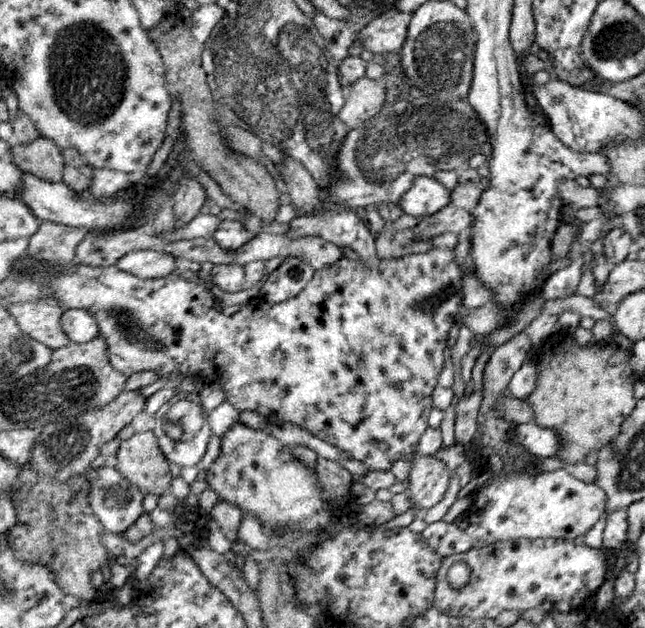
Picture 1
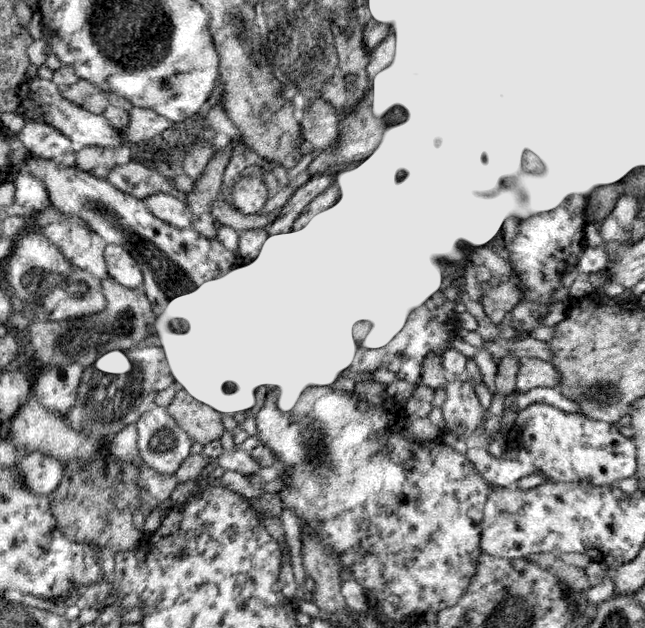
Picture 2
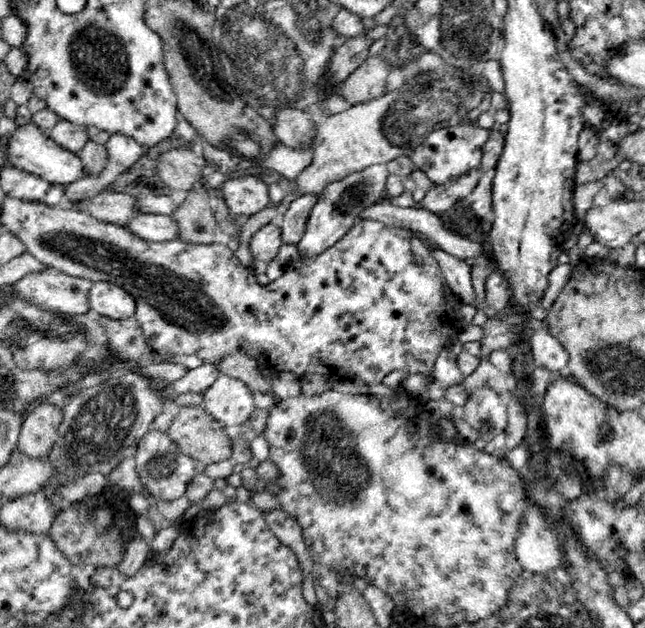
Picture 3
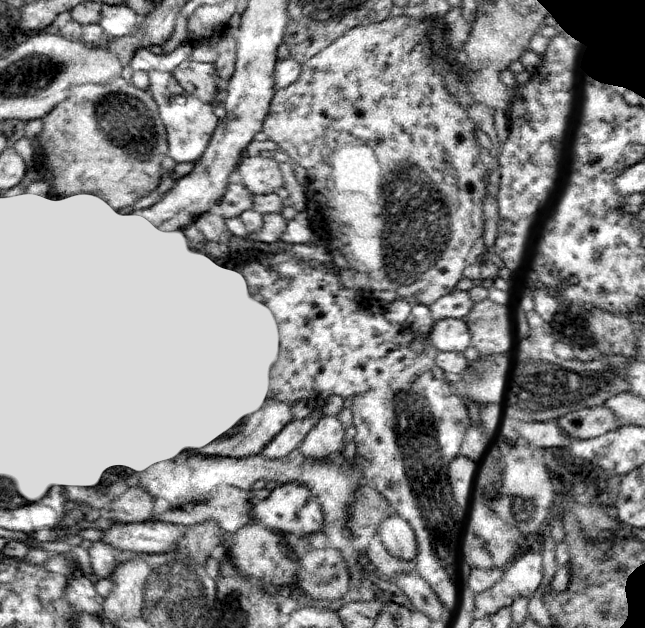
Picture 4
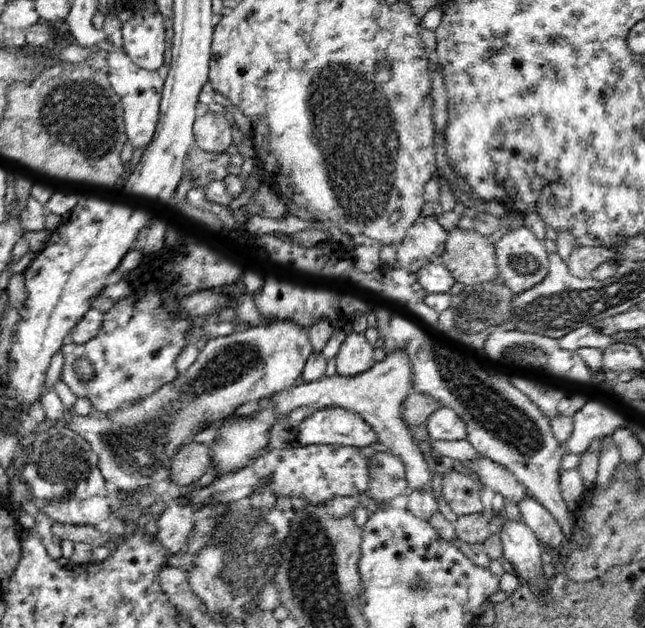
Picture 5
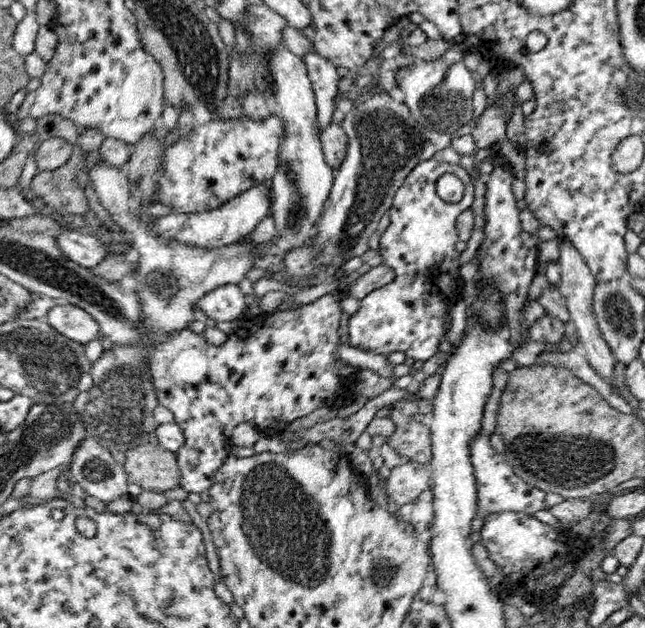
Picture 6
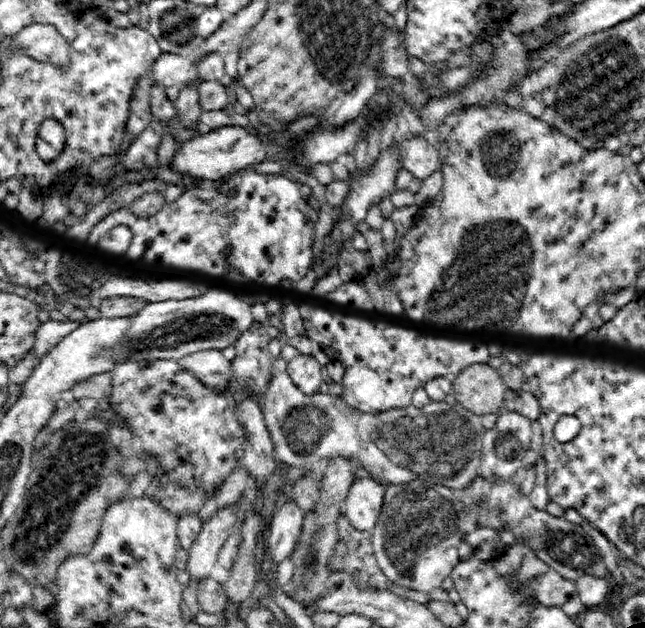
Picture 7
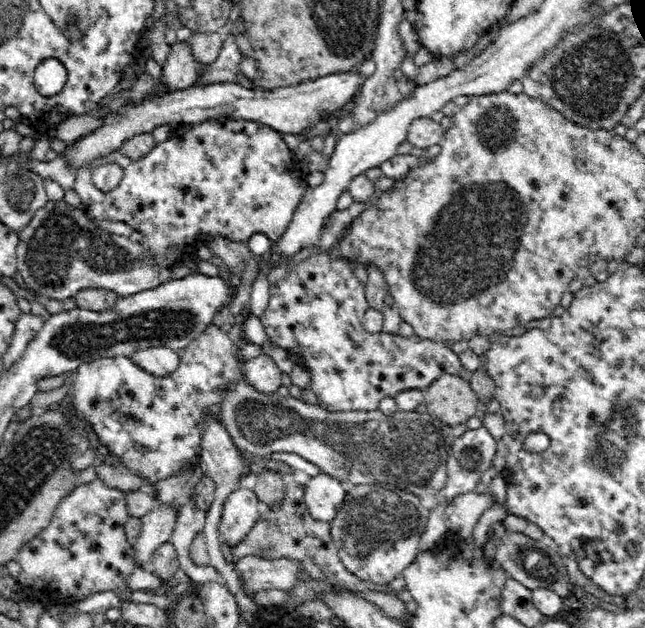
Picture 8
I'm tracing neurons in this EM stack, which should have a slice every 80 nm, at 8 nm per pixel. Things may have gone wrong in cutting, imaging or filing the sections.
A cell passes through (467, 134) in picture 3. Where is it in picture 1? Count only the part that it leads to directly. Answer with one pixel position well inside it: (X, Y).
(426, 197)

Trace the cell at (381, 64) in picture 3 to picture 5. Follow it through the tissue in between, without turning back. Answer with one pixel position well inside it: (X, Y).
(192, 460)

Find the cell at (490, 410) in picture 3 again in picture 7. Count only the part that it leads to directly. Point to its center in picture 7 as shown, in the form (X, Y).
(419, 156)

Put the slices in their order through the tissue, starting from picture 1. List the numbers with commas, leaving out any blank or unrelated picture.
1, 2, 3, 4, 5, 6, 7, 8

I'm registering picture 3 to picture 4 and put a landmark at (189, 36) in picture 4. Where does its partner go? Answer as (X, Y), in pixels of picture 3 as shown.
(644, 520)

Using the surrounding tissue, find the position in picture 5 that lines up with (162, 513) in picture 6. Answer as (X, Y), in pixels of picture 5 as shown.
(476, 200)

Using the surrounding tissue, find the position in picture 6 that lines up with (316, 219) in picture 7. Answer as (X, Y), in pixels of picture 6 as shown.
(392, 367)

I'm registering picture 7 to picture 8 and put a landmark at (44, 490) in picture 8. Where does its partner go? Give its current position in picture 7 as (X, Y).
(84, 511)

